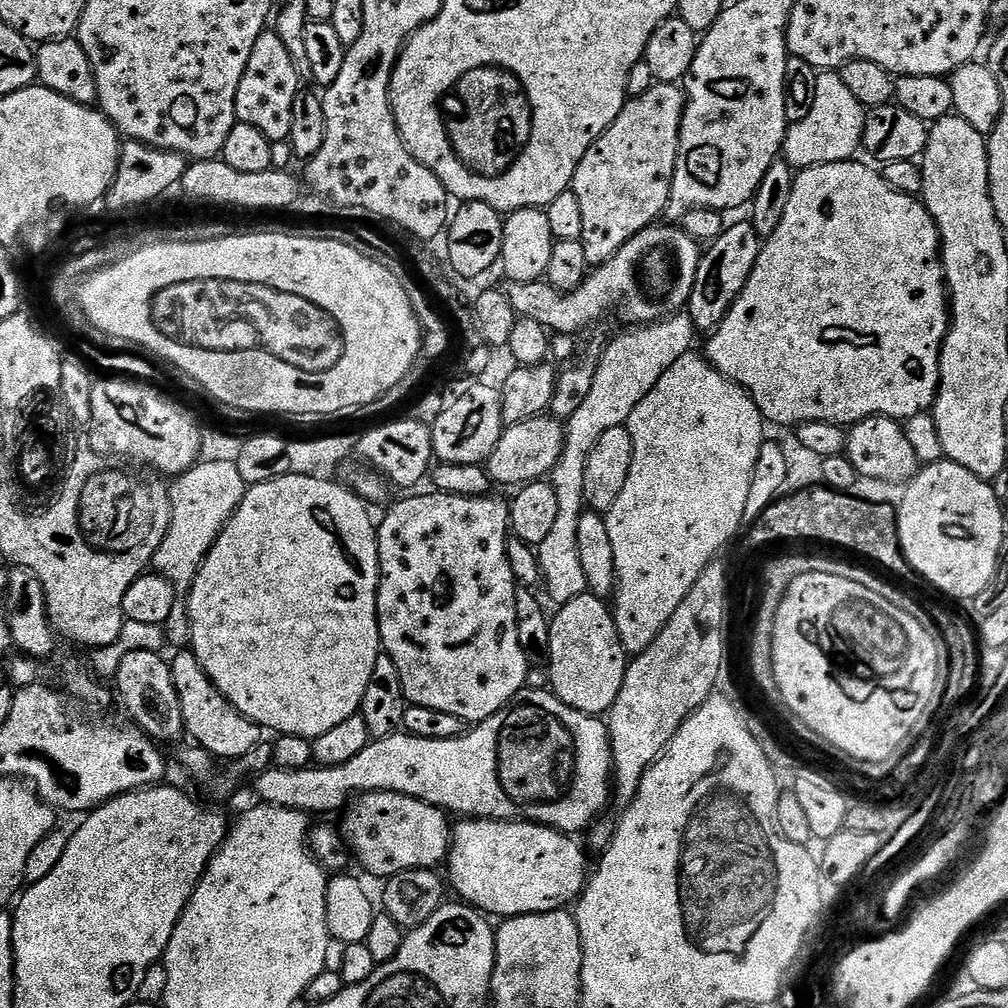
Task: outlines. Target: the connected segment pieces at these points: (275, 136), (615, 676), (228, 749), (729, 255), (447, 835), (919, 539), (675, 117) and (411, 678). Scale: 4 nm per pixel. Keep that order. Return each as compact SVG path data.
M266 30L258 38L258 42L254 42L254 50L250 50L250 62L246 62L246 74L242 74L242 82L238 86L237 121L262 130L262 134L266 134L270 141L288 140L294 98L301 91L302 81L285 43L276 31Z
M584 592L574 602L555 609L551 617L550 646L548 647L548 680L551 691L565 704L587 716L603 717L624 685L624 675L630 663L616 629L613 609L603 599Z
M180 650L176 657L171 657L174 690L178 690L178 702L182 702L184 730L195 743L206 749L213 758L220 756L229 762L235 762L241 756L250 754L254 746L262 742L262 729L250 718L239 712L229 700L214 686L206 670L198 662L191 650Z
M751 222L729 223L724 233L707 245L706 251L700 257L698 274L694 278L694 286L686 309L689 318L701 333L711 333L720 325L722 318L726 318L730 306L734 306L738 294L742 294L754 270L754 262L761 247L762 238L754 230Z
M365 792L353 799L343 809L344 824L342 835L351 855L372 876L387 878L415 868L439 869L447 861L448 849L452 847L453 829L448 828L449 817L444 809L433 804L422 802L418 798L410 798L397 792Z
M943 458L936 463L925 463L920 471L907 481L904 497L898 503L896 521L900 531L900 545L909 566L918 577L925 576L934 587L956 600L975 601L996 573L998 554L1006 538L1004 532L1004 508L996 497L993 485L978 478L966 466L958 466L954 461Z
M680 84L652 85L646 94L633 96L614 122L586 150L582 162L572 179L571 192L578 194L578 206L582 210L582 234L579 240L584 243L586 262L590 266L606 263L634 234L646 230L665 215L672 189L672 179L676 169L676 159L680 149L680 123L684 117L686 92Z
M428 490L425 496L412 496L416 494L408 494L405 500L400 500L388 513L384 516L384 521L379 521L378 535L376 541L378 542L378 550L380 551L380 589L376 595L376 605L378 606L378 626L380 627L380 643L383 651L394 662L394 666L398 666L398 678L402 682L402 690L404 691L405 701L409 705L417 704L418 706L430 706L430 710L442 710L446 714L454 714L454 718L458 718L462 722L479 722L490 718L494 714L498 714L498 710L505 708L510 701L516 697L523 688L529 683L528 671L530 665L526 654L522 650L522 646L518 642L518 610L516 609L516 590L517 582L516 576L512 572L510 566L510 558L508 557L508 541L510 539L510 525L508 523L508 510L510 507L509 501L499 500L496 494L489 494L486 496L455 496L454 494L446 494L445 492L437 492L435 490Z

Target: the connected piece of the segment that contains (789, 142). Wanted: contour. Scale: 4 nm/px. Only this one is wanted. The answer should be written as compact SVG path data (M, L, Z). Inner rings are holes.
M824 70L816 77L814 106L802 122L788 125L782 149L783 159L792 169L822 166L830 162L853 159L864 143L864 118L866 109L846 86L843 75L836 70Z

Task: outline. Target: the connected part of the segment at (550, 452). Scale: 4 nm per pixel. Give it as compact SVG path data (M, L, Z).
M548 414L535 416L526 422L507 425L503 434L498 438L498 446L494 446L486 462L488 476L493 485L523 486L531 484L533 480L545 479L562 458L565 429L565 425L559 419Z

